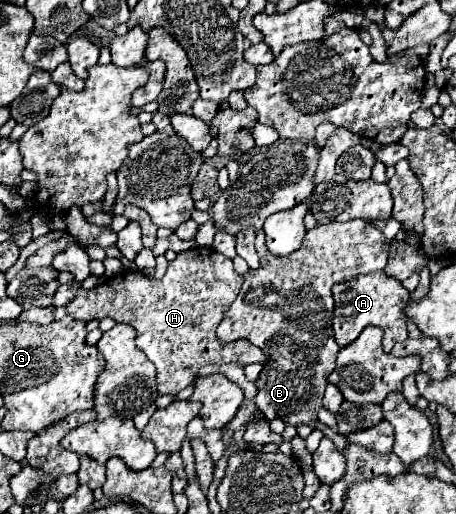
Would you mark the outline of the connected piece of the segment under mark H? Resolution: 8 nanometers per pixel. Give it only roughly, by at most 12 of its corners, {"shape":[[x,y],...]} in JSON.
{"shape":[[215,249],[177,253],[161,279],[127,271],[79,289],[67,315],[133,325],[177,395],[209,363],[265,361],[221,343],[243,277]]}

